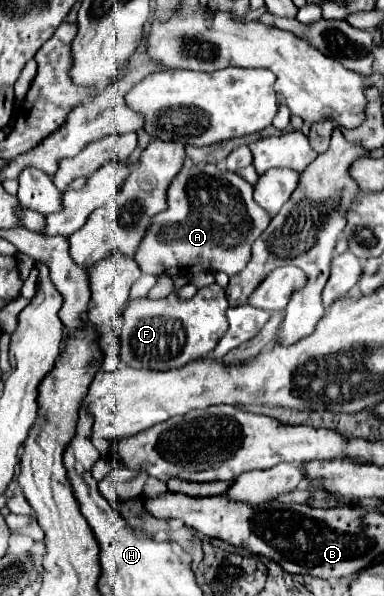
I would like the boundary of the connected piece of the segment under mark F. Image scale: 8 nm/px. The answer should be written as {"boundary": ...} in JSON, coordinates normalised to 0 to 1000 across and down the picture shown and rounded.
{"boundary":[[[479,468],[453,471],[453,485],[427,502],[339,502],[318,525],[318,559],[313,559],[313,602],[339,616],[385,616],[385,619],[464,619],[495,602],[542,599],[563,576],[578,569],[578,559],[594,552],[589,518],[594,502],[583,485],[568,475],[516,485],[500,502],[469,502],[464,488],[474,485]]]}

